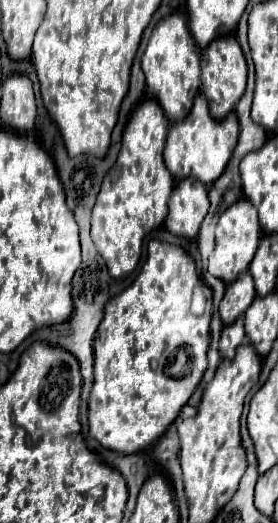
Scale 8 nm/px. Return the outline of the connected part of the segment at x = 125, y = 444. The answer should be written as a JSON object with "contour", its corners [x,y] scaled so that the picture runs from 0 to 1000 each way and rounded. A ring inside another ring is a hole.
{"contour":[[[540,459],[532,493],[504,524],[489,528],[482,543],[381,581],[374,612],[360,616],[338,650],[338,742],[317,765],[324,834],[345,837],[374,857],[439,868],[482,868],[554,849],[626,807],[655,776],[676,769],[676,761],[719,734],[741,711],[741,673],[755,658],[763,600],[734,597],[727,604],[705,604],[683,597],[698,551],[712,543],[719,528],[705,520],[705,501],[655,470]],[[647,662],[691,662],[691,673],[655,673],[655,685],[640,685],[640,715],[604,711],[604,704],[633,704],[626,677]],[[561,692],[576,692],[576,707],[554,707]]]}

